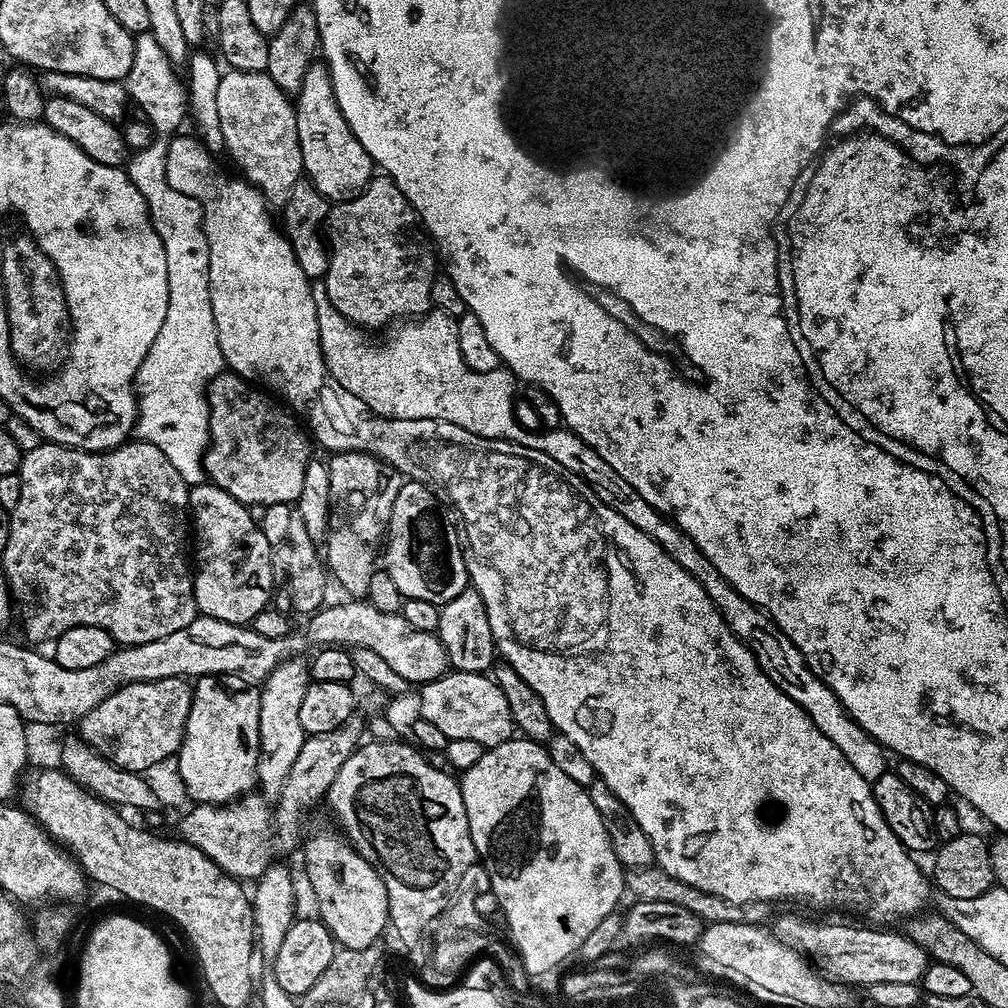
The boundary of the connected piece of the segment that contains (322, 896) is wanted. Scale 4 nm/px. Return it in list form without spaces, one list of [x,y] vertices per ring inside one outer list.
[[[339,831],[336,832],[316,832],[312,840],[303,841],[302,852],[304,848],[304,868],[308,871],[308,884],[312,887],[312,896],[320,911],[317,912],[318,919],[328,927],[337,945],[350,950],[366,950],[375,945],[380,940],[379,936],[384,931],[387,933],[390,928],[386,886],[373,864],[366,862],[366,858],[362,858],[362,854],[358,854]]]

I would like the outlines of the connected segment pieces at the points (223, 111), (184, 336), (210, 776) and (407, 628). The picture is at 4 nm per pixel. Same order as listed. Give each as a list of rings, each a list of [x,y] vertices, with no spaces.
[[[225,71],[218,82],[218,122],[222,122],[224,152],[237,164],[239,175],[255,186],[269,205],[282,206],[290,198],[290,190],[304,176],[302,146],[298,146],[298,118],[295,103],[267,72]]]
[[[156,140],[145,146],[141,152],[127,157],[126,171],[130,182],[138,186],[142,198],[146,198],[148,213],[152,219],[158,238],[166,250],[166,274],[168,275],[168,309],[162,330],[154,338],[142,366],[138,366],[136,375],[136,426],[135,435],[141,440],[149,440],[174,465],[174,470],[193,486],[205,483],[204,452],[210,438],[210,410],[208,409],[208,387],[210,382],[225,371],[222,346],[218,346],[218,330],[214,326],[214,306],[210,306],[210,246],[204,233],[204,211],[202,206],[190,194],[181,194],[174,190],[166,180],[165,141]]]
[[[201,676],[195,681],[190,718],[186,718],[184,740],[174,760],[192,802],[230,804],[257,787],[259,709],[260,688],[242,676]]]
[[[348,598],[343,602],[345,604],[329,603],[320,611],[311,613],[307,617],[308,625],[305,626],[304,633],[300,636],[301,642],[316,644],[315,646],[347,646],[349,649],[374,650],[374,654],[380,655],[410,686],[428,684],[449,671],[448,655],[436,632],[414,630],[414,626],[410,626],[410,622],[406,622],[406,618],[399,612],[383,612],[378,610],[378,606],[368,603],[367,599],[364,598]]]

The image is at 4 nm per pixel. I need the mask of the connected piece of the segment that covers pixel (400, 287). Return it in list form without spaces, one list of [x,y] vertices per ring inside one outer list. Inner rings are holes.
[[[377,175],[368,183],[366,190],[362,190],[362,194],[333,203],[329,207],[326,243],[328,272],[322,283],[330,302],[349,324],[373,330],[383,324],[391,325],[401,318],[419,318],[433,307],[431,287],[438,275],[437,253],[406,194],[402,194],[402,190],[398,190],[398,186],[388,176]]]

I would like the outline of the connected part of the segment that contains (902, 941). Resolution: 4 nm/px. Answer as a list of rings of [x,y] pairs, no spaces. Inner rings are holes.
[[[780,916],[770,930],[786,946],[799,952],[829,980],[838,984],[867,986],[878,982],[920,984],[923,981],[924,971],[930,963],[926,949],[915,944],[903,931],[881,930],[876,926],[860,927],[864,928],[855,928],[852,924],[818,924],[798,916]]]

